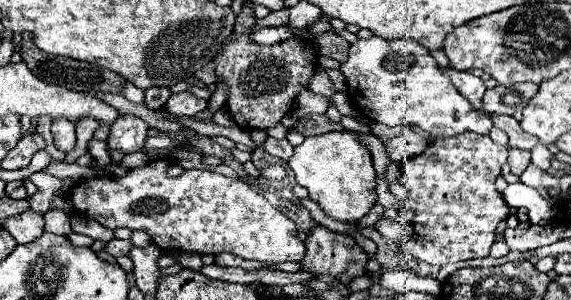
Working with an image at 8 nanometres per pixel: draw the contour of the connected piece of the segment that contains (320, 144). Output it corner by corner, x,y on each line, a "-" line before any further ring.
343,130
343,132
327,132
317,138
305,138
303,144
299,144
293,152
293,156
287,162
291,170
295,172
295,178
301,186
309,190
309,198
319,204
319,208
335,218
335,220
361,220
369,210
377,204
377,194
375,194
375,168
371,162
369,150
357,140
355,132

